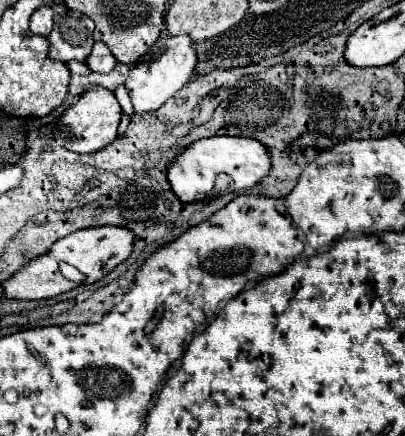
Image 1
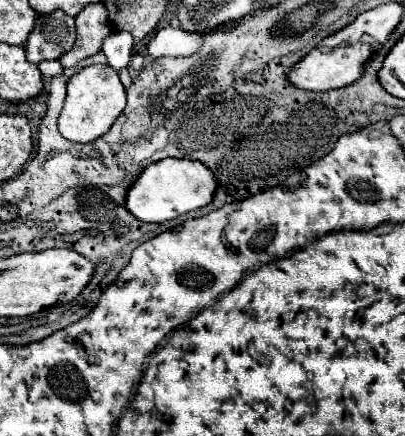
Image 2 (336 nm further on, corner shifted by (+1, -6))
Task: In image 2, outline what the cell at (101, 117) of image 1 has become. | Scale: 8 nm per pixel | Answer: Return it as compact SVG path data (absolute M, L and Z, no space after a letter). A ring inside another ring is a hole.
M89 66L67 80L67 98L59 116L59 132L73 142L93 142L101 138L125 108L125 88L111 66Z

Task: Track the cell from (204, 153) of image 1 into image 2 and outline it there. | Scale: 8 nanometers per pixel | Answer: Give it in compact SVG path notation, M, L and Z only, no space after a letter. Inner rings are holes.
M163 158L143 170L137 182L129 188L125 206L135 218L161 224L207 206L213 200L213 192L217 192L217 176L213 176L209 166L191 158Z

